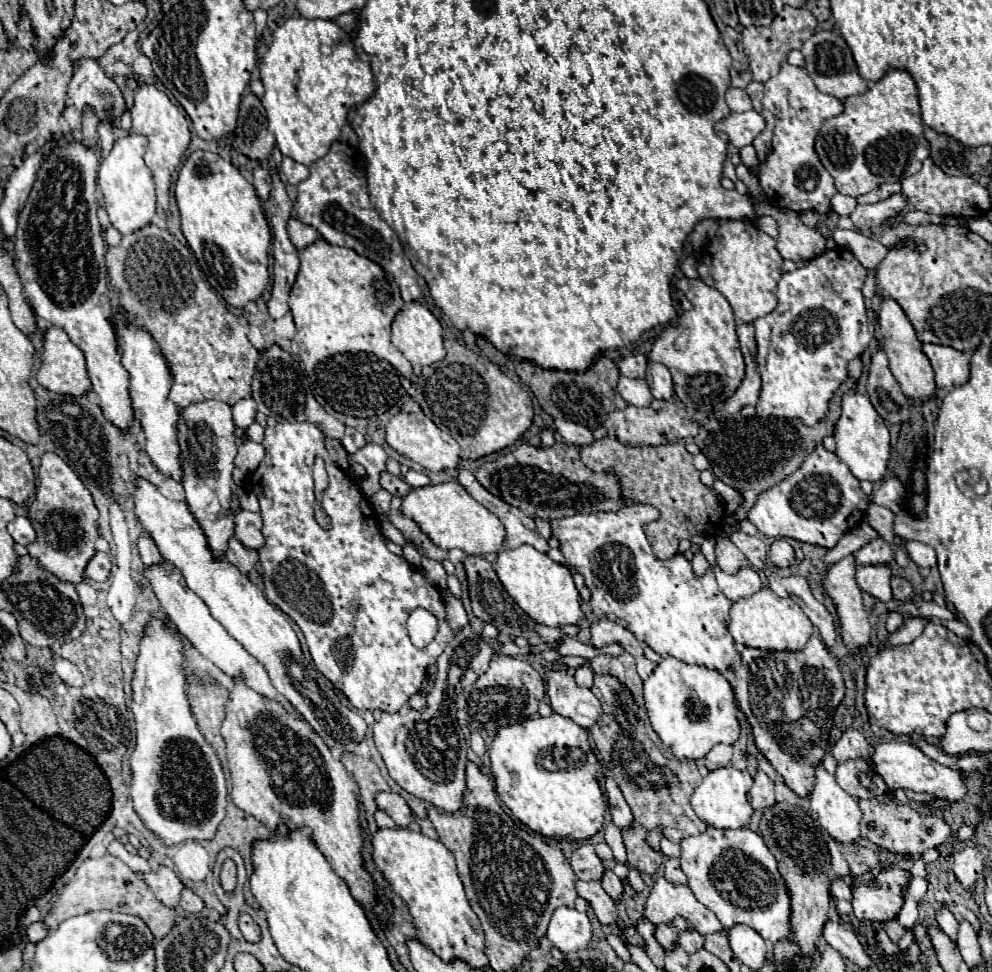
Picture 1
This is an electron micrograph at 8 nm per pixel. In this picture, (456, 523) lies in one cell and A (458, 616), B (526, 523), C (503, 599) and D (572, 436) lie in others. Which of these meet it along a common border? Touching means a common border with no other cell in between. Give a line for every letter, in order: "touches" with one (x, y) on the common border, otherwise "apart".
A: apart
B: touches (486, 508)
C: touches (477, 554)
D: apart

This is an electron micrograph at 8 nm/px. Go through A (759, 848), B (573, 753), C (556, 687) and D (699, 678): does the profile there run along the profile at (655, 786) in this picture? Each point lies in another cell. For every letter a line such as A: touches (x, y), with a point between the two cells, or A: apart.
A: touches (694, 835)
B: touches (591, 740)
C: touches (600, 706)
D: touches (683, 759)

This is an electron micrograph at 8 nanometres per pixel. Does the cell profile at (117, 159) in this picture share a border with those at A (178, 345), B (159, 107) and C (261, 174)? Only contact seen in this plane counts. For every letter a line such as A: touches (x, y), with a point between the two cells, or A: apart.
A: touches (138, 229)
B: touches (148, 167)
C: apart

